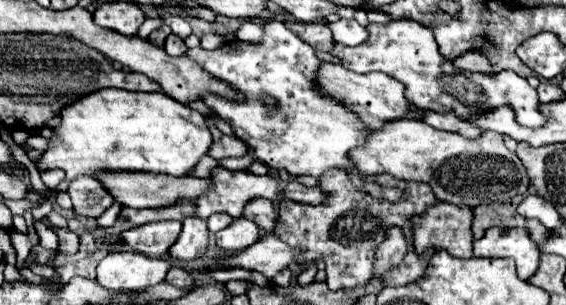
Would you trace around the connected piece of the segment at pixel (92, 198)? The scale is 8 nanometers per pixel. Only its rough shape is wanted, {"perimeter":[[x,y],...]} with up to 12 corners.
{"perimeter":[[78,176],[68,194],[76,214],[102,216],[114,204],[98,178]]}

